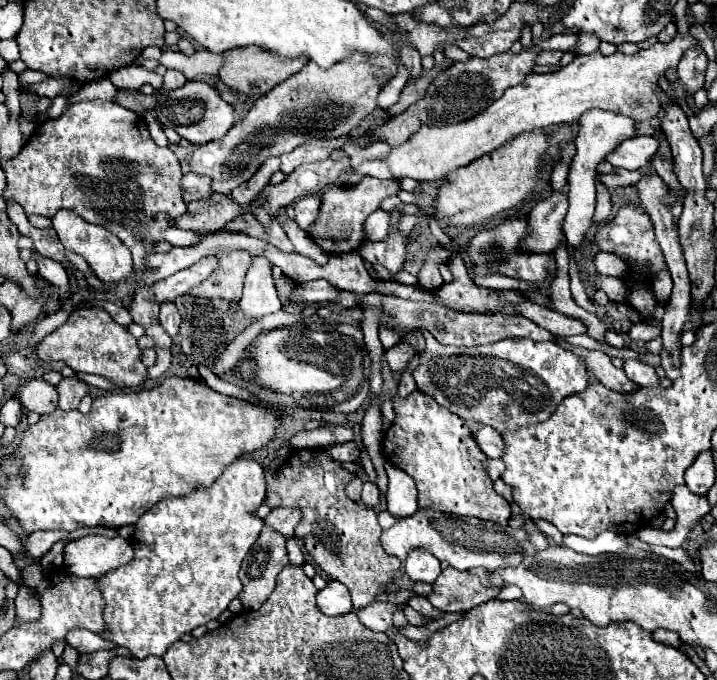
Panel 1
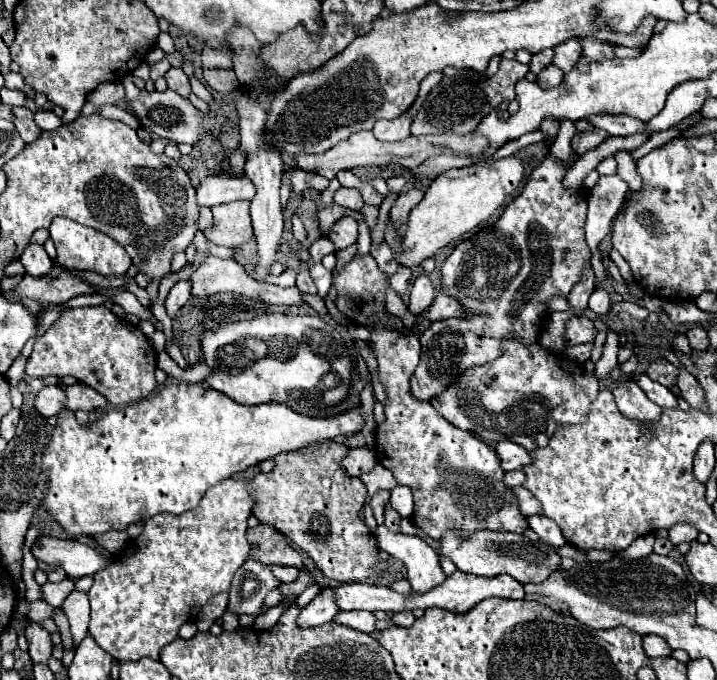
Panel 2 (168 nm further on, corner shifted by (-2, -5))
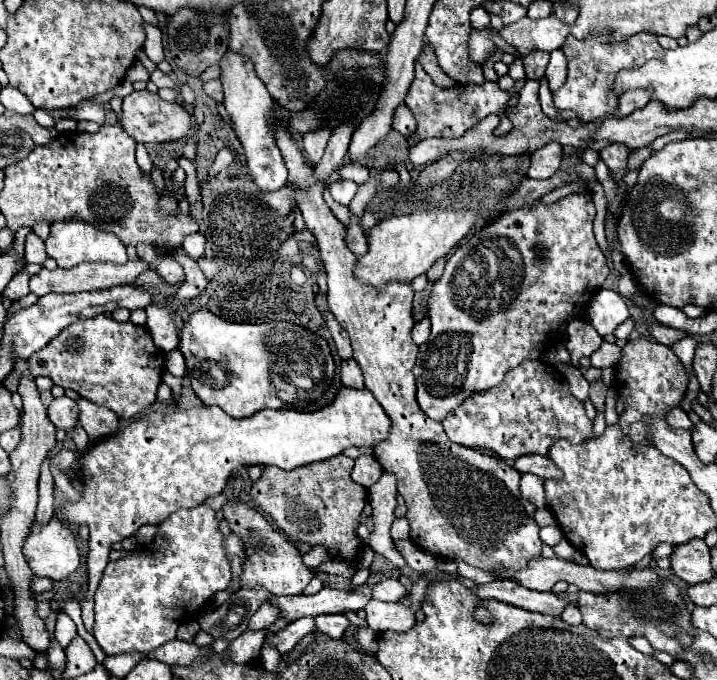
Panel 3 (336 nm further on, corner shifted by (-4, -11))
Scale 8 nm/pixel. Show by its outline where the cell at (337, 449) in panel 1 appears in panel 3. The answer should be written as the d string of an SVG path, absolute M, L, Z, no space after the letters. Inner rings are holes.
M360 455L356 459L356 465L352 469L352 479L356 483L360 483L362 487L368 489L380 479L380 475L382 475L382 467L372 455Z

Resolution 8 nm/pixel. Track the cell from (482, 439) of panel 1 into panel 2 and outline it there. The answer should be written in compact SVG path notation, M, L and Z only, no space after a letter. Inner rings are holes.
M500 441L496 445L496 453L498 453L500 461L502 461L502 469L504 471L522 469L522 467L526 467L526 465L532 463L530 453L524 447L520 447L520 445L512 443L512 441Z

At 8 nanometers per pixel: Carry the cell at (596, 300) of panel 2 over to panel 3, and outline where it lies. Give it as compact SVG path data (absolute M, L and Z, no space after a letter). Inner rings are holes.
M600 289L588 307L588 321L594 325L594 329L606 337L614 333L614 329L630 317L626 301L620 293L610 289Z

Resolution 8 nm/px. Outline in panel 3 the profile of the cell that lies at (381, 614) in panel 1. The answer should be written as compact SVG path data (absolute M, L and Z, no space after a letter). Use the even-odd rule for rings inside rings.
M318 615L314 621L316 621L316 631L322 631L332 639L344 637L344 631L350 627L346 615Z

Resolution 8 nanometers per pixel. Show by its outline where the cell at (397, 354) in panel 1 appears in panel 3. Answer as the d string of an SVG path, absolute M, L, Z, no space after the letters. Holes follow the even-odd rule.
M276 127L274 135L288 167L288 185L298 189L298 209L320 247L320 257L328 273L328 307L350 335L354 359L364 371L366 389L392 421L390 435L374 447L374 457L398 481L398 493L408 507L406 519L410 523L412 543L440 559L460 557L478 569L496 565L508 569L524 567L532 557L540 555L542 541L538 537L540 527L532 517L536 507L518 491L520 473L494 455L452 443L442 423L424 415L416 403L412 367L418 345L410 337L414 327L410 313L414 299L412 285L392 281L384 289L376 289L356 279L356 257L346 247L346 225L324 203L324 187L316 181L314 171L308 167L290 133Z

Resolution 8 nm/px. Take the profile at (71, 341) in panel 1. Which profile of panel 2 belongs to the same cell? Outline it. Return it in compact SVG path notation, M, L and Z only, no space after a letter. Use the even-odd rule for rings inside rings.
M104 305L76 307L76 309L66 309L54 321L54 325L50 325L50 329L36 339L32 355L28 357L28 363L26 363L26 375L30 375L30 377L48 377L48 375L64 377L64 375L70 375L70 377L76 377L80 383L102 393L110 405L122 407L122 405L138 403L138 401L142 401L154 393L154 389L158 387L158 383L154 379L156 359L158 359L158 351L150 345L150 339L136 325L128 323L126 319L116 317Z

